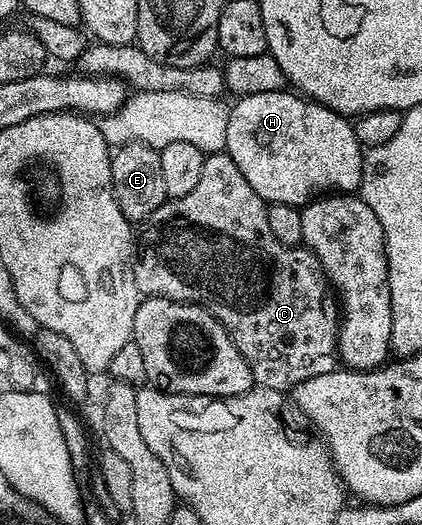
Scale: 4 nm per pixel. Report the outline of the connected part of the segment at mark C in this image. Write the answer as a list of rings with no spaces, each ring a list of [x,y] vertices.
[[[215,152],[206,155],[203,162],[203,175],[199,178],[199,183],[192,188],[188,194],[183,194],[183,198],[174,200],[166,199],[165,203],[159,206],[157,212],[153,212],[143,222],[142,230],[139,232],[139,251],[135,256],[133,273],[137,283],[138,293],[142,297],[166,296],[172,300],[186,300],[188,304],[203,304],[212,312],[219,323],[226,328],[253,375],[254,385],[279,390],[288,393],[294,388],[298,388],[307,378],[319,378],[319,374],[327,374],[338,367],[339,357],[337,355],[337,330],[339,327],[336,319],[329,320],[329,312],[325,309],[325,288],[327,281],[325,271],[321,268],[317,255],[314,252],[306,251],[304,247],[284,244],[275,238],[271,225],[267,223],[267,205],[259,194],[255,194],[255,189],[243,178],[239,166],[229,157],[228,152]]]

